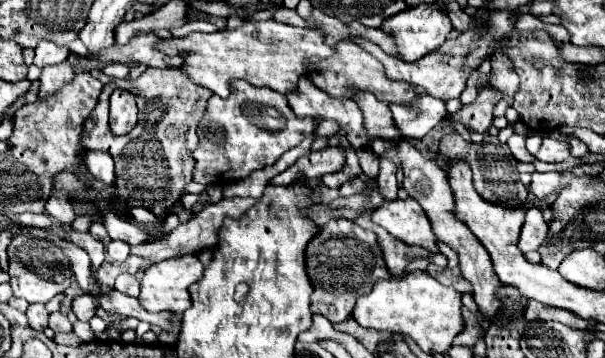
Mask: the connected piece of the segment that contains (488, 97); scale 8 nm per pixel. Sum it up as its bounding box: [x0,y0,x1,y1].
[447,85,501,133]

